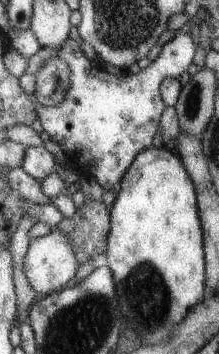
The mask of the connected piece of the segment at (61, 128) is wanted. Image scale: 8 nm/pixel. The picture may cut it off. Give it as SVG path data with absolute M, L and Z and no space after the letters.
M179 32L168 39L160 48L157 57L146 67L140 68L135 74L117 77L107 73L102 67L103 64L97 59L89 60L80 49L80 43L67 37L66 41L60 44L60 47L40 46L37 52L26 58L27 66L18 80L24 94L29 95L30 99L34 99L36 76L44 62L53 57L60 57L68 64L70 83L63 102L56 107L37 105L35 108L36 118L39 120L42 130L48 134L49 140L60 144L68 163L80 169L85 175L91 175L104 191L111 190L111 188L121 188L121 179L133 159L145 148L149 148L153 144L153 140L157 140L159 120L161 120L161 113L166 107L160 96L161 83L165 77L177 77L186 70L192 63L193 55L196 54L196 46L193 44L189 33Z

